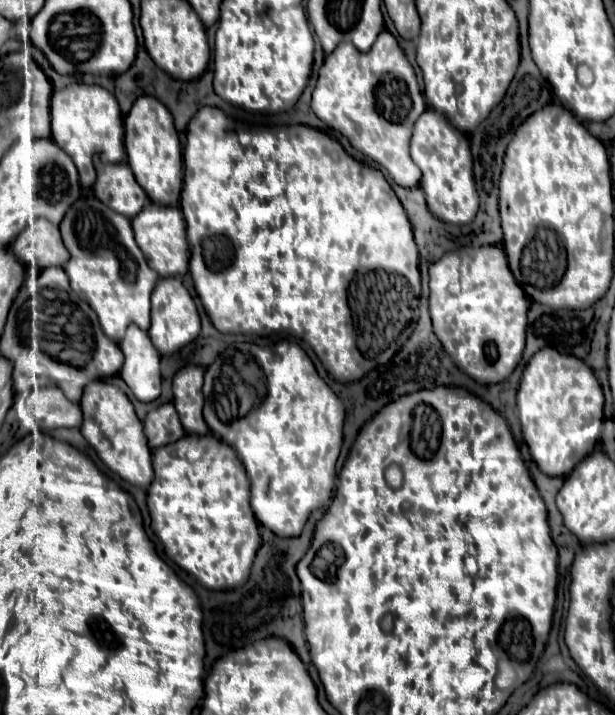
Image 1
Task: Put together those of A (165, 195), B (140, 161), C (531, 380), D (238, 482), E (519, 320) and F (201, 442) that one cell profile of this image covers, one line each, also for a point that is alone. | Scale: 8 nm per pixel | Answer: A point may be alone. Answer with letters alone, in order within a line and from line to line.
A B
C
D F
E

